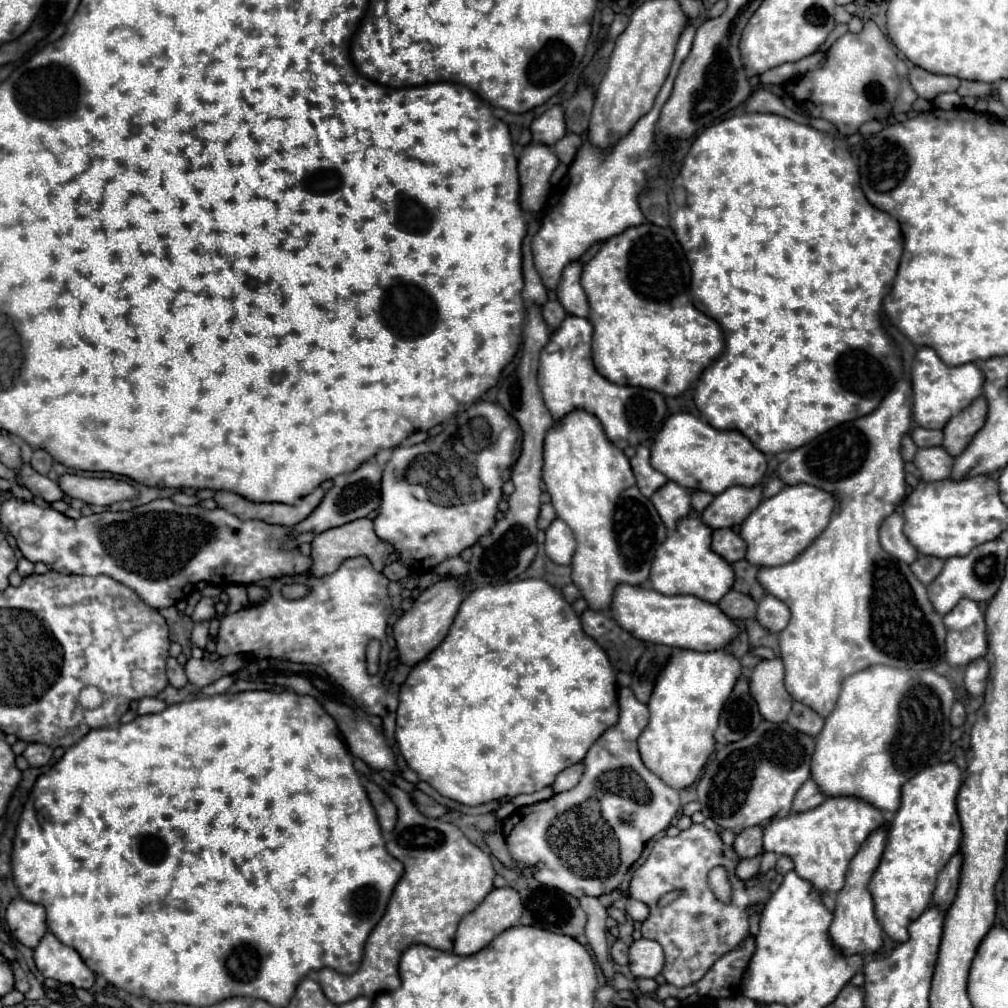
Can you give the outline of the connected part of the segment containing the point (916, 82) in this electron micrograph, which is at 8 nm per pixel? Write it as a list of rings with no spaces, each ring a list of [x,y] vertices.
[[[914,66],[910,70],[910,82],[912,82],[912,88],[916,90],[916,94],[926,100],[934,100],[938,94],[944,94],[944,92],[956,92],[960,86],[960,78],[956,78],[956,76],[932,74],[918,66]]]

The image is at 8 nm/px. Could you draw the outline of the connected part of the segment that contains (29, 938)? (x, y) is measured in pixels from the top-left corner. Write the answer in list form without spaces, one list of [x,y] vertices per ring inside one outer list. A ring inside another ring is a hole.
[[[14,898],[6,908],[6,924],[18,942],[34,948],[46,934],[46,912],[44,906],[28,902],[24,898]]]

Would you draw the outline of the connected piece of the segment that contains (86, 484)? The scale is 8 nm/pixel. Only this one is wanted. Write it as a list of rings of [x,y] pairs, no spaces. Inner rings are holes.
[[[64,474],[60,478],[60,488],[70,498],[78,498],[86,504],[98,504],[98,506],[110,506],[120,500],[138,498],[134,486],[116,478],[86,478],[86,476]]]

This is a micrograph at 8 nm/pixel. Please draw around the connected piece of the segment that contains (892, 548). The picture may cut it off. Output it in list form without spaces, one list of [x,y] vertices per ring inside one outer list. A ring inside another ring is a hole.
[[[892,512],[890,516],[886,516],[880,526],[880,544],[894,558],[912,564],[916,560],[916,548],[904,538],[902,526],[904,518],[900,512]]]

